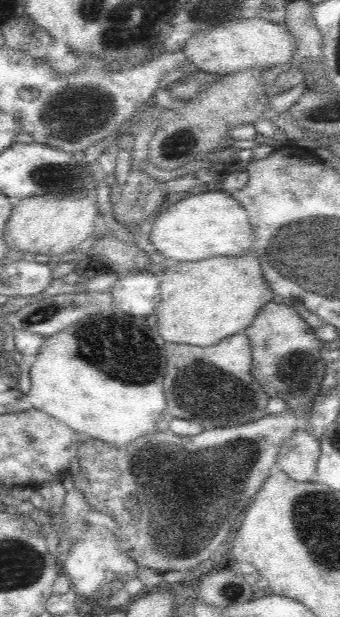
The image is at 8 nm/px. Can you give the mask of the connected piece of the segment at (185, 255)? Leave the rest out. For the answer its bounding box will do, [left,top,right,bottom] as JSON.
[148,167,253,261]

